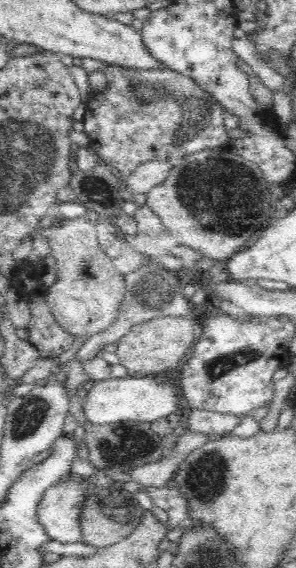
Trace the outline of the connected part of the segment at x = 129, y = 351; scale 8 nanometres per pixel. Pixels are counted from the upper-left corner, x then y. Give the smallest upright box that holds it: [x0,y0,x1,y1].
[116,316,198,377]

